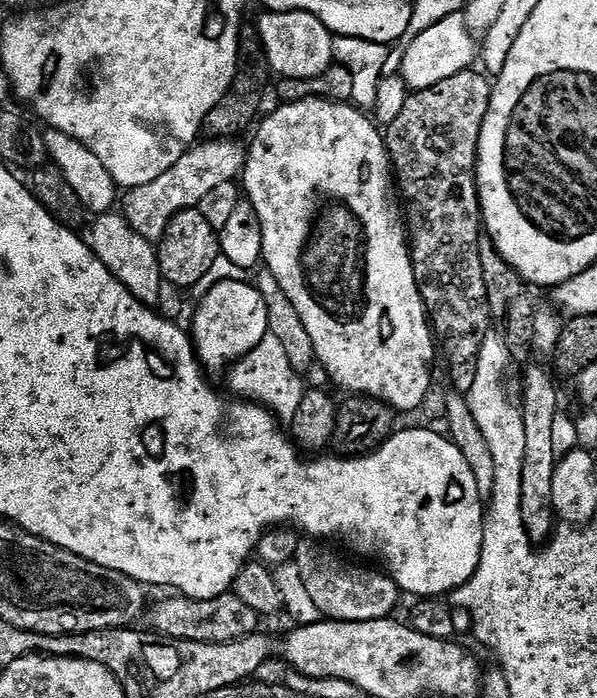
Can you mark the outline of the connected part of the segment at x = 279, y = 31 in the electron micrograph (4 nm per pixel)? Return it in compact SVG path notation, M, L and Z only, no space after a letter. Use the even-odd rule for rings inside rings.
M265 11L258 27L258 39L267 67L286 79L312 79L334 64L333 33L314 14Z

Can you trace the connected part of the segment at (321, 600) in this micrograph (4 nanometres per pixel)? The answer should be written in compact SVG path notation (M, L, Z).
M300 542L297 546L294 563L302 574L302 583L306 586L306 591L319 610L321 617L329 620L349 620L358 622L359 620L382 620L393 615L396 603L402 599L400 587L391 576L383 571L375 572L372 568L359 568L356 564L351 564L348 560L343 560L340 556L335 556L332 552L327 552L325 545L320 542Z

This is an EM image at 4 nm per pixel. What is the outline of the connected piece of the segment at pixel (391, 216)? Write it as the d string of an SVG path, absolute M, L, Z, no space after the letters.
M304 99L292 103L284 102L279 106L281 108L274 109L261 124L259 121L255 125L256 137L252 140L252 146L250 144L247 147L242 173L243 195L247 203L254 206L258 222L262 222L263 263L268 263L268 272L276 279L275 287L284 292L286 298L290 298L290 302L294 302L294 310L298 310L298 318L302 318L302 326L306 326L310 342L314 342L319 367L322 366L328 371L329 378L338 387L345 388L345 393L372 396L400 414L412 412L424 399L429 399L428 391L432 388L431 364L438 360L438 344L434 339L434 329L428 319L428 313L424 311L424 300L420 297L414 278L406 220L394 191L394 169L388 158L385 137L381 129L369 117L368 121L364 117L367 115L351 103L337 103L330 99Z

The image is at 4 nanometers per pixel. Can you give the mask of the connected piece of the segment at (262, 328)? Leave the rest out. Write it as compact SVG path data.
M245 279L222 281L197 303L190 336L197 359L207 371L225 371L269 335L264 292L248 283Z

